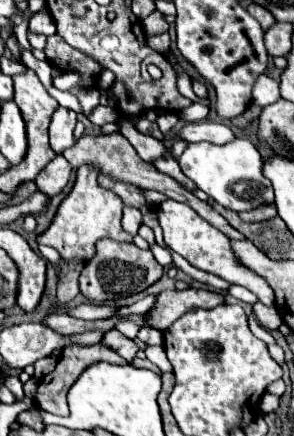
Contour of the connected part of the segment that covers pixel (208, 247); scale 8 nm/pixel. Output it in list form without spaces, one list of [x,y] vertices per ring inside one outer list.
[[[166,199],[166,201],[162,201],[160,205],[154,207],[154,213],[158,215],[158,223],[164,231],[166,245],[172,251],[180,253],[190,265],[194,265],[202,271],[214,273],[214,275],[226,279],[228,283],[236,283],[236,285],[250,289],[258,297],[258,301],[262,301],[268,307],[274,305],[274,291],[268,287],[268,283],[262,277],[258,277],[254,271],[240,265],[236,255],[232,253],[230,239],[224,233],[220,233],[216,227],[212,227],[208,221],[200,219],[200,215],[196,215],[196,211],[192,207],[178,203],[178,201],[172,201],[172,199]]]

